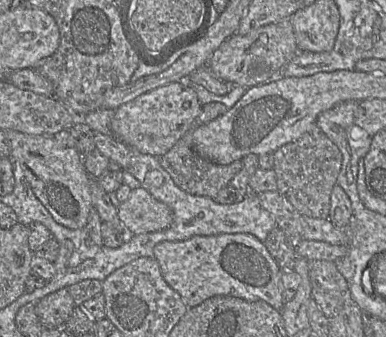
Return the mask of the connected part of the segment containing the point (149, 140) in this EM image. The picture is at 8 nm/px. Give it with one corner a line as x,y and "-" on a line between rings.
186,80
152,89
115,109
111,120
113,137
130,149
160,157
194,125
201,111
195,90

